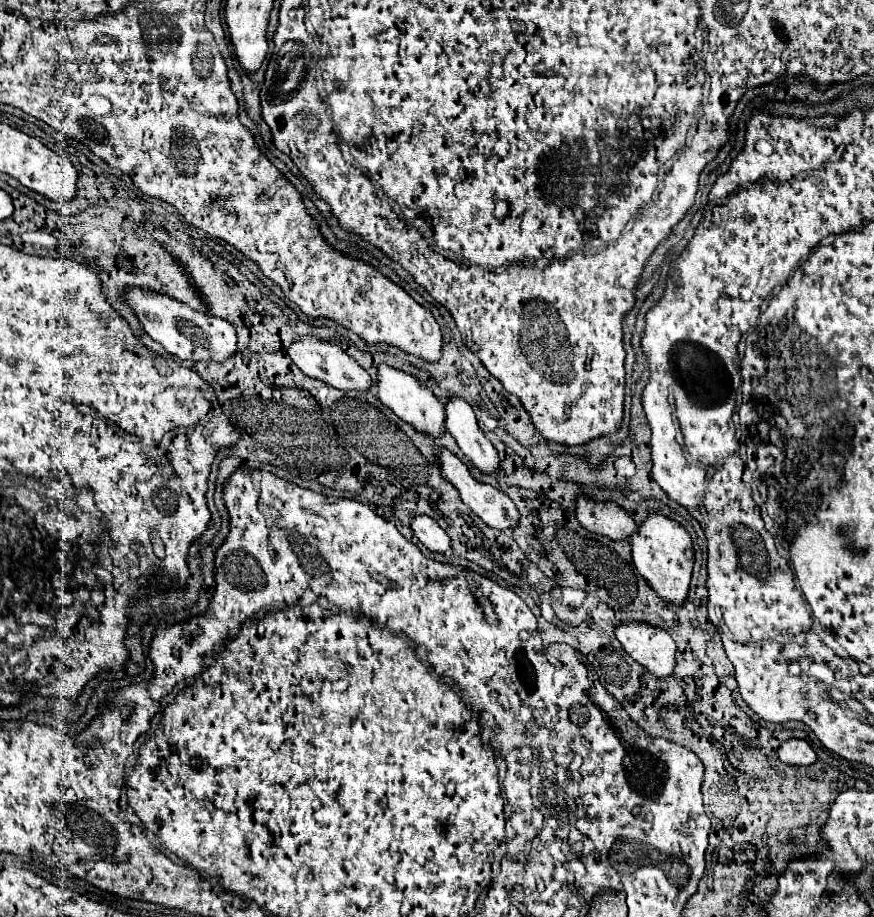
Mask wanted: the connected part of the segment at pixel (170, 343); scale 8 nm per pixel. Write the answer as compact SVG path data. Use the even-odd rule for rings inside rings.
M124 287L120 291L122 301L132 307L144 331L158 341L168 353L178 359L188 361L224 361L236 351L236 331L234 327L210 313L198 313L192 307L176 301L166 293L156 293L142 287Z

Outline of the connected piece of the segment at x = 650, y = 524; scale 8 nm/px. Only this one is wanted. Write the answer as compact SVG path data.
M648 511L648 517L630 537L630 545L632 545L632 561L636 571L656 589L656 593L664 601L682 605L688 595L688 585L694 565L694 549L688 531L678 521L656 511Z

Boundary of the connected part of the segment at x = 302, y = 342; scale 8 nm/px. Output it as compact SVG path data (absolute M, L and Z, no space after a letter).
M304 335L304 337L300 337L298 341L294 341L294 343L290 345L288 355L290 355L290 359L294 361L294 365L296 365L300 371L304 371L308 377L320 379L320 381L324 381L326 385L332 385L332 387L336 387L336 389L342 389L342 391L352 391L352 389L368 391L368 389L372 387L370 375L368 375L342 347L338 347L336 343L330 343L330 341L312 337L312 335Z

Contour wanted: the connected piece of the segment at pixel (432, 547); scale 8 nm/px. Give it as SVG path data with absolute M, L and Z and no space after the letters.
M414 515L410 519L410 527L414 531L414 535L420 539L420 543L434 553L446 553L450 549L450 537L446 535L444 529L440 529L440 525L430 519L428 515Z

